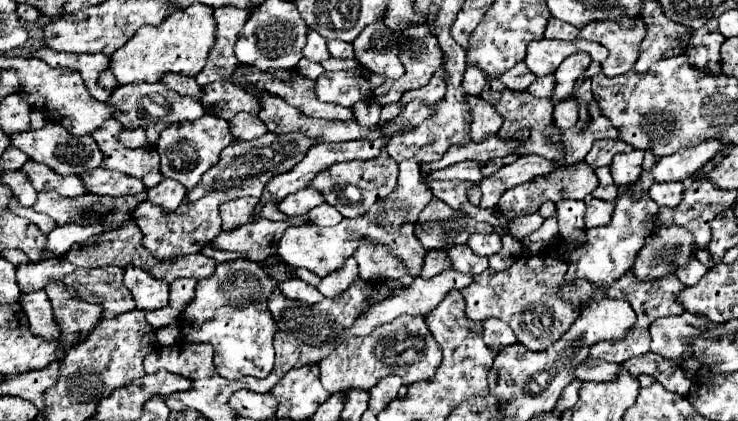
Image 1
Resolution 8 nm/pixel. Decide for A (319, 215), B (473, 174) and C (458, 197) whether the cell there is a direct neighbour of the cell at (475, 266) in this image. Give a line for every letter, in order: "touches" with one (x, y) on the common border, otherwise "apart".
A: apart
B: apart
C: apart

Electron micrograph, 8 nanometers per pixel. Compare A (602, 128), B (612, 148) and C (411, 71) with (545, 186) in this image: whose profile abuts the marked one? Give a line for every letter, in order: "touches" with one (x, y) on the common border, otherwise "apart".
A: touches (575, 163)
B: touches (588, 165)
C: apart

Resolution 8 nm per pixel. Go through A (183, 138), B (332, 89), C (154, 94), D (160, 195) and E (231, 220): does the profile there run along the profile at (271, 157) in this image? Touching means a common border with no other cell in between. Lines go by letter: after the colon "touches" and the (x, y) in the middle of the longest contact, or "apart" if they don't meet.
A: touches (211, 167)
B: apart
C: apart
D: touches (159, 206)
E: touches (230, 200)

